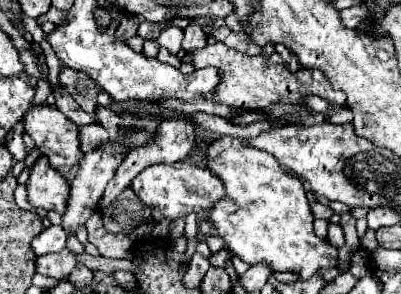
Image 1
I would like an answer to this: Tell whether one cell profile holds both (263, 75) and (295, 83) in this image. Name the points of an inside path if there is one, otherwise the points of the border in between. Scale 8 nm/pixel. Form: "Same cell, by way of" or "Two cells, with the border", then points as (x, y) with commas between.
Same cell, by way of (279, 78)

